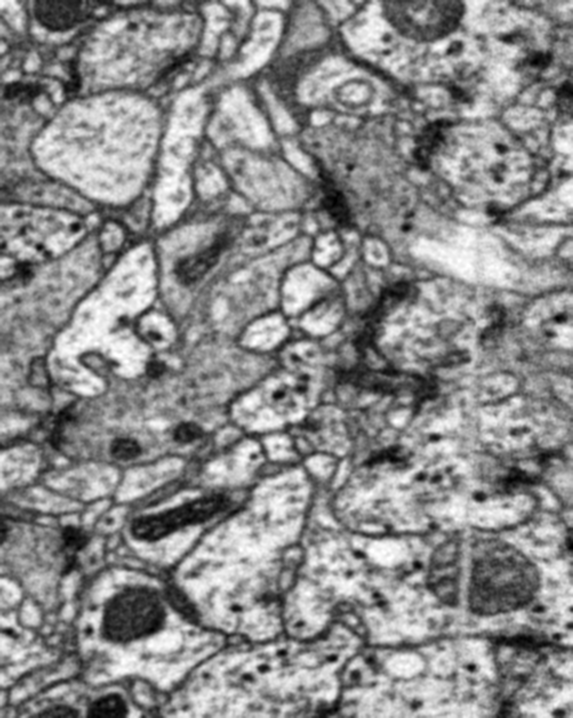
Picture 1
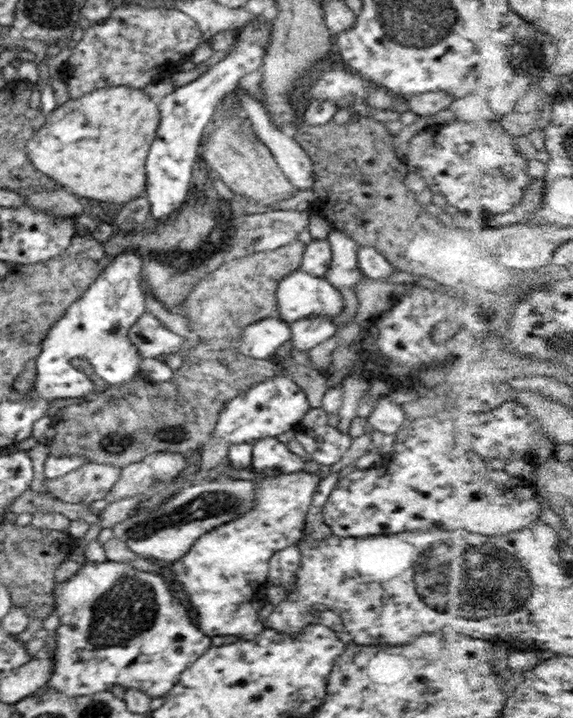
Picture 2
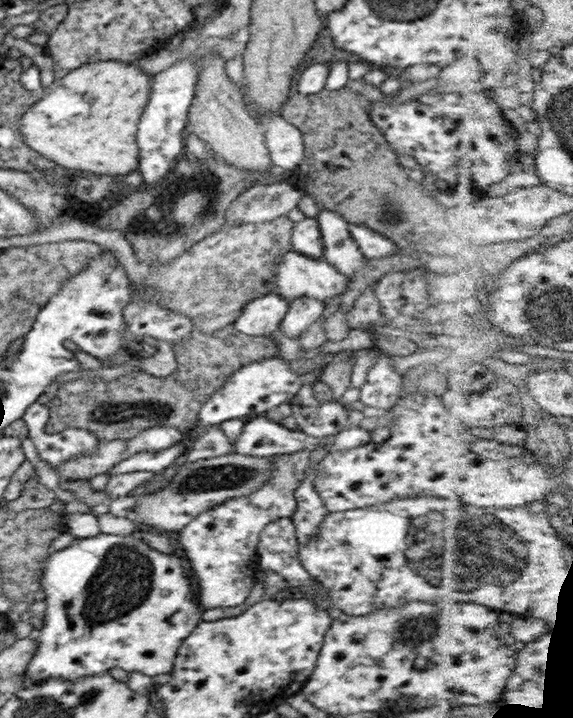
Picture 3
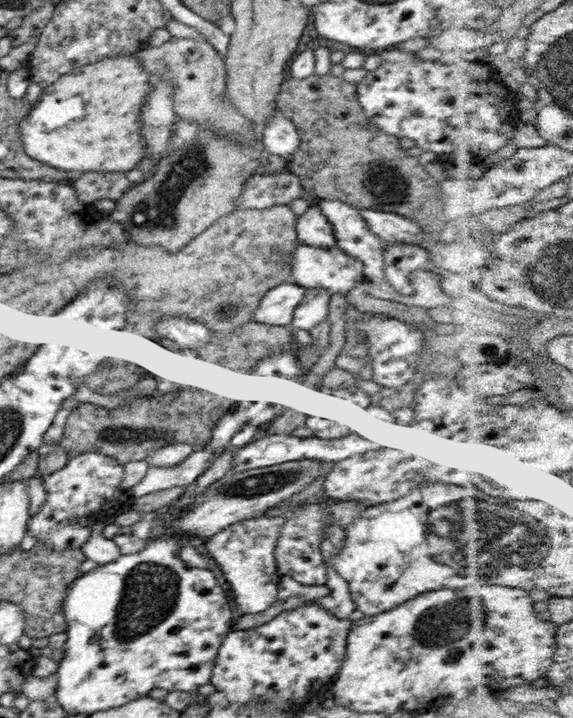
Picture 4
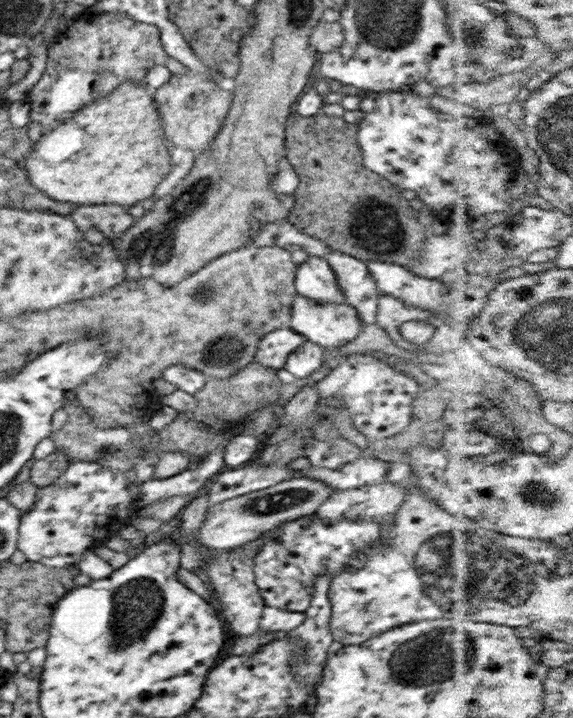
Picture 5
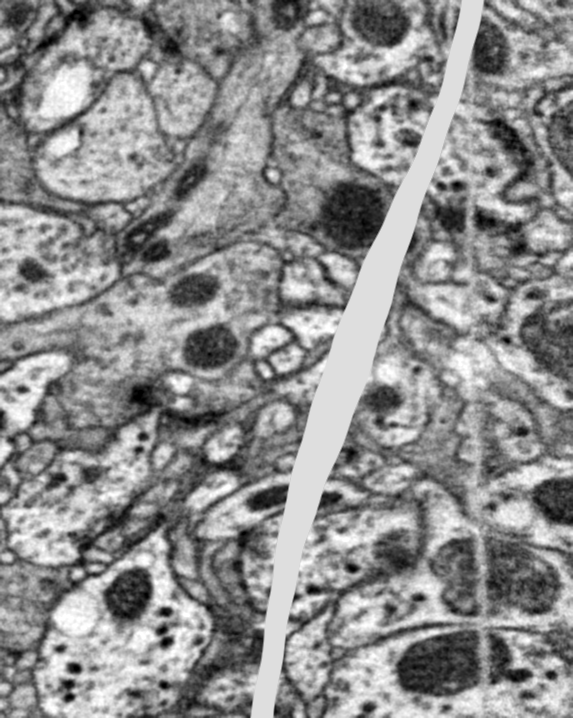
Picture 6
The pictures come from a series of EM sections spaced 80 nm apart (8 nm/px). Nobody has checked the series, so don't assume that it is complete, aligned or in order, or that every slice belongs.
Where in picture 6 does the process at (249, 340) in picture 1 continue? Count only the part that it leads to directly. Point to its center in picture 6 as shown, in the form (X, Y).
(264, 341)

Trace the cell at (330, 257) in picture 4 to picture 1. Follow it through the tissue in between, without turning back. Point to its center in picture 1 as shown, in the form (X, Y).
(305, 285)

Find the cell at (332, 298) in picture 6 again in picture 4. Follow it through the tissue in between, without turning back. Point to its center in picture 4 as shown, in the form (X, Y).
(315, 229)

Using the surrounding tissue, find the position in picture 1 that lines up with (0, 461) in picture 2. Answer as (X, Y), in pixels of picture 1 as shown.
(8, 460)

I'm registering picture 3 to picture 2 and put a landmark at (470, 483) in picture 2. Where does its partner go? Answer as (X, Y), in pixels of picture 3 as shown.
(462, 454)

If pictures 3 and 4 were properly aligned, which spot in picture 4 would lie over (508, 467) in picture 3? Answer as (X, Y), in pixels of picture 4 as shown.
(531, 430)

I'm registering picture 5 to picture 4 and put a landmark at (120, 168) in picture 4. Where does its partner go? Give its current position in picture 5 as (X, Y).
(118, 205)

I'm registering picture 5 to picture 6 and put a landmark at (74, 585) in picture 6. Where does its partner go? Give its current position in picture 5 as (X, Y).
(84, 588)

